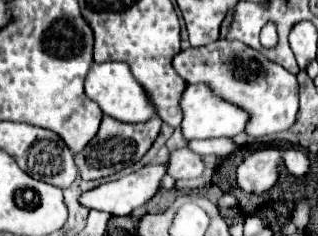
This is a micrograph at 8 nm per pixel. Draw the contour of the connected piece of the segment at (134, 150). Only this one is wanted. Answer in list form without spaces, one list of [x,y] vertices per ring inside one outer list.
[[[103,115],[101,127],[99,127],[95,139],[89,141],[89,147],[85,147],[85,151],[79,151],[73,155],[75,165],[79,169],[79,177],[85,181],[101,179],[101,177],[107,177],[107,175],[113,175],[113,173],[125,169],[127,165],[133,165],[149,151],[159,129],[161,129],[161,119],[157,119],[157,117],[153,117],[145,123],[121,123],[117,119]]]

